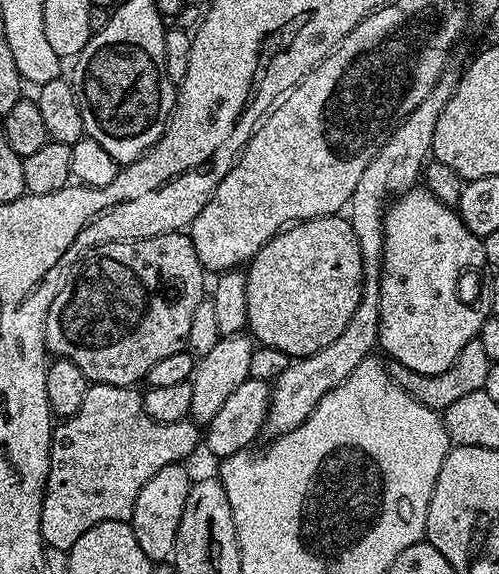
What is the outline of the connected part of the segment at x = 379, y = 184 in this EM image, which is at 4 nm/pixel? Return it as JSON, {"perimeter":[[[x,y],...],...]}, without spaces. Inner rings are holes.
{"perimeter":[[[447,68],[442,78],[428,91],[428,95],[418,107],[407,117],[402,118],[390,132],[390,138],[376,151],[372,163],[364,167],[364,175],[356,183],[356,191],[342,208],[341,216],[352,227],[352,235],[356,235],[356,243],[360,247],[362,260],[362,294],[356,311],[352,311],[352,319],[348,319],[348,327],[340,331],[340,339],[332,339],[328,347],[320,347],[307,357],[291,360],[288,371],[273,382],[270,390],[270,406],[266,416],[264,433],[267,438],[283,437],[288,431],[300,427],[304,419],[316,411],[316,403],[324,399],[328,391],[332,391],[341,381],[348,379],[364,359],[371,356],[379,348],[378,332],[380,331],[380,279],[382,278],[382,256],[384,255],[384,223],[388,206],[409,189],[415,188],[423,176],[424,166],[432,153],[432,139],[436,135],[436,119],[440,119],[440,111],[448,107],[448,99],[452,99],[452,91],[458,86],[459,70]]]}

